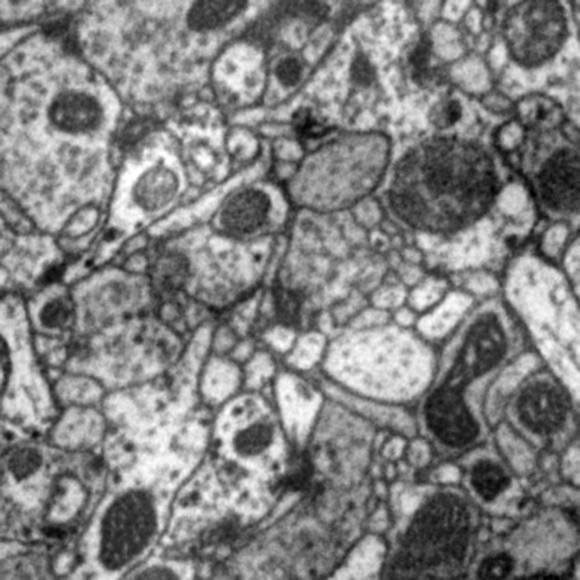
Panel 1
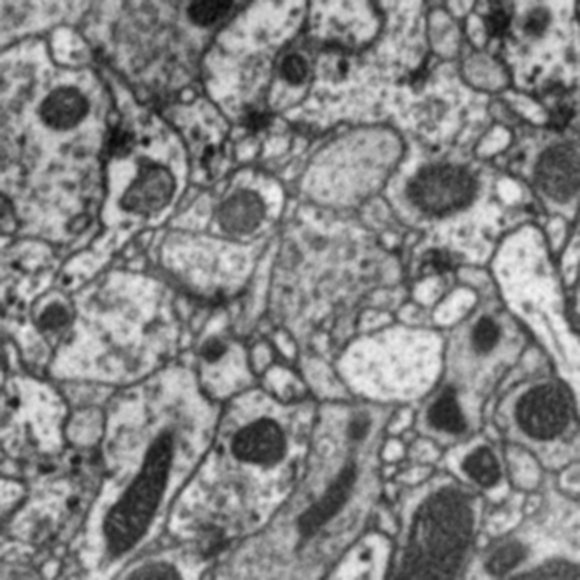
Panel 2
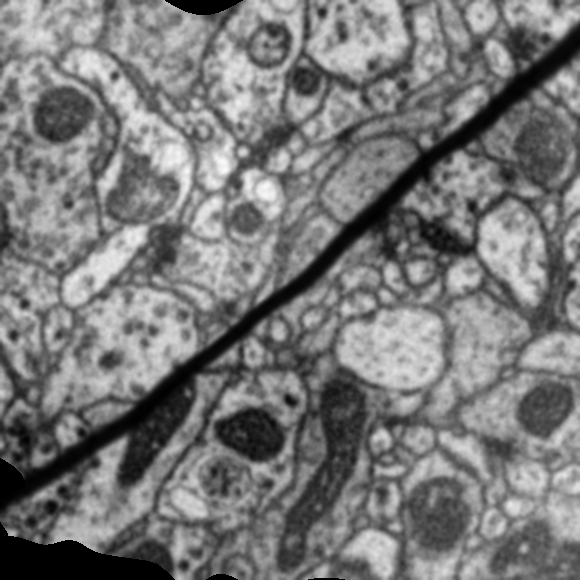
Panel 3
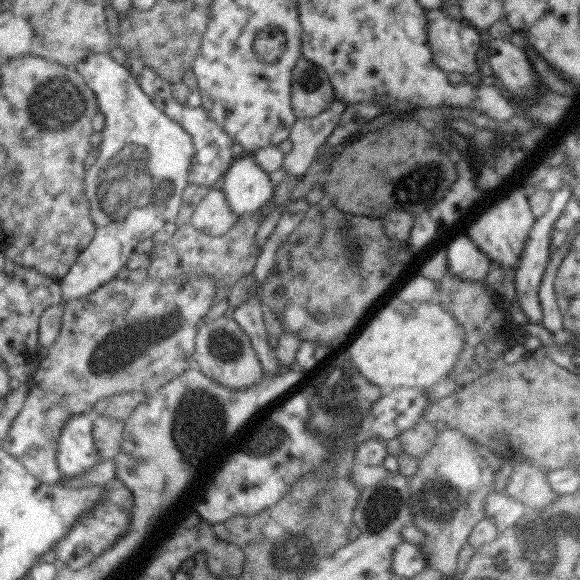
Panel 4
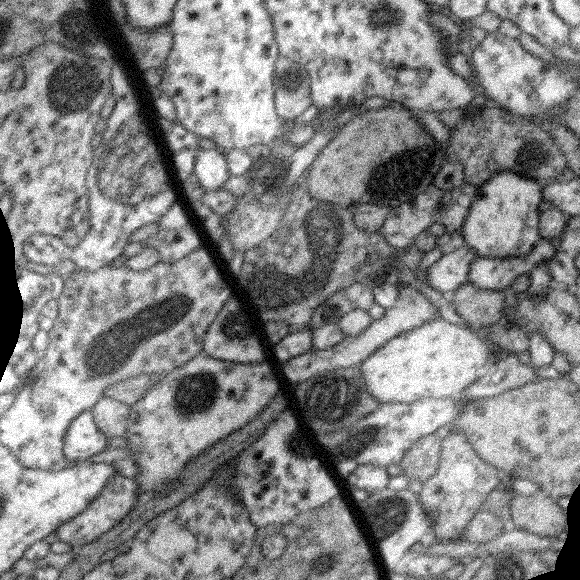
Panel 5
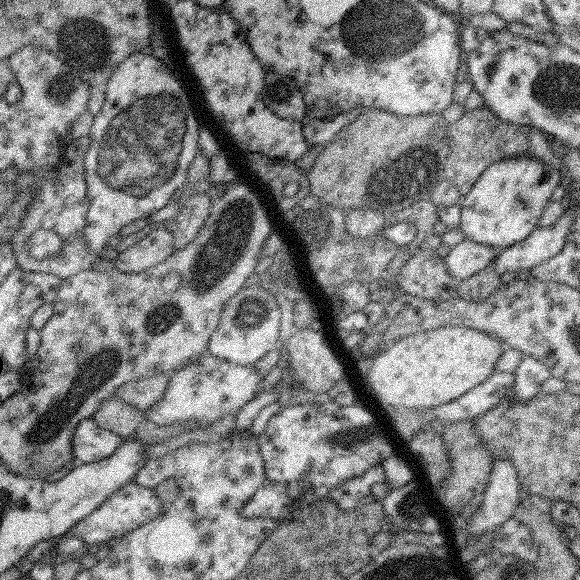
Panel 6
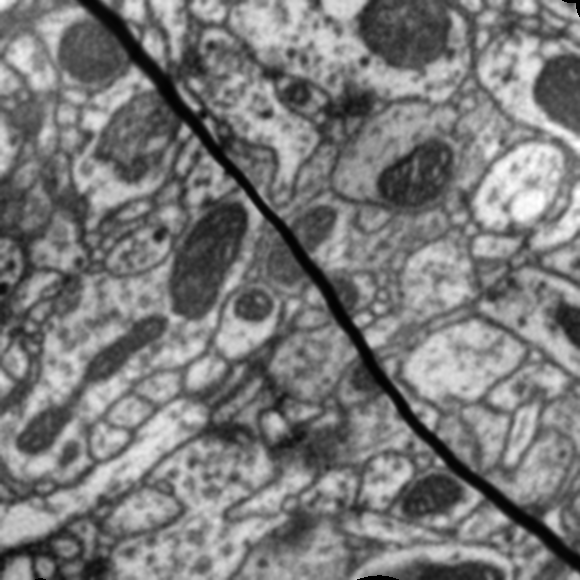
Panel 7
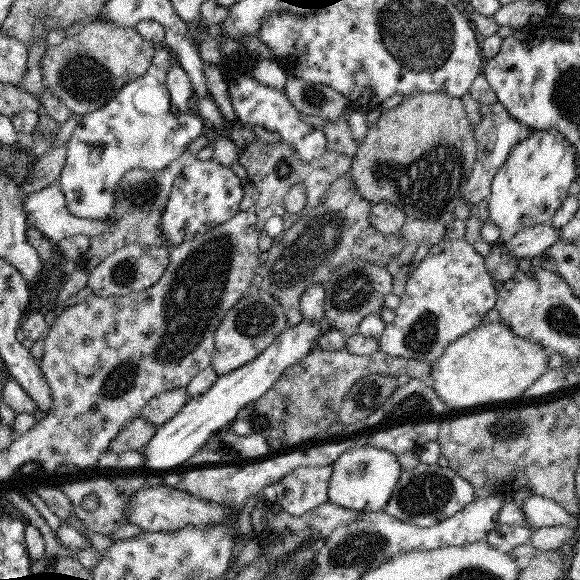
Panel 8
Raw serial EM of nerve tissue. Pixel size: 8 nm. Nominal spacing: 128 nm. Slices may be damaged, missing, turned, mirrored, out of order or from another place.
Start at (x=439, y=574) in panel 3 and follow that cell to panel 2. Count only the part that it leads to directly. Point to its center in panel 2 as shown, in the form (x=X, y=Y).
(x=439, y=520)

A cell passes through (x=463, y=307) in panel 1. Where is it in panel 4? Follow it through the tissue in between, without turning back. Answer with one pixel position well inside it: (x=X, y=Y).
(x=466, y=259)

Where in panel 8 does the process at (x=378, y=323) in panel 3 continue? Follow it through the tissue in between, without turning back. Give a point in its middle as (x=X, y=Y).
(x=490, y=367)

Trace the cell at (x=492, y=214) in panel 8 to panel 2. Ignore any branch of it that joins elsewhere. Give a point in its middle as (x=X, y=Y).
(x=529, y=283)

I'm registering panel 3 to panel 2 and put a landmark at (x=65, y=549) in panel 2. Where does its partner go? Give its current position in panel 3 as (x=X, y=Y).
(x=51, y=530)

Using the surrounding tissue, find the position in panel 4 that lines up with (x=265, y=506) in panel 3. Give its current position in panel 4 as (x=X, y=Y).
(x=254, y=499)

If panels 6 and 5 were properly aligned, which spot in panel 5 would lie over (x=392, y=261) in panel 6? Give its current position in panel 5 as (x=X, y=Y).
(x=396, y=258)

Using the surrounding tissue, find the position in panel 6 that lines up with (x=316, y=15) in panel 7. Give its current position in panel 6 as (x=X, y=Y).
(x=303, y=19)

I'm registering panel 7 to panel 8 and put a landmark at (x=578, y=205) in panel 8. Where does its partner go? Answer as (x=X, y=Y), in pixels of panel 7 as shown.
(x=572, y=196)

